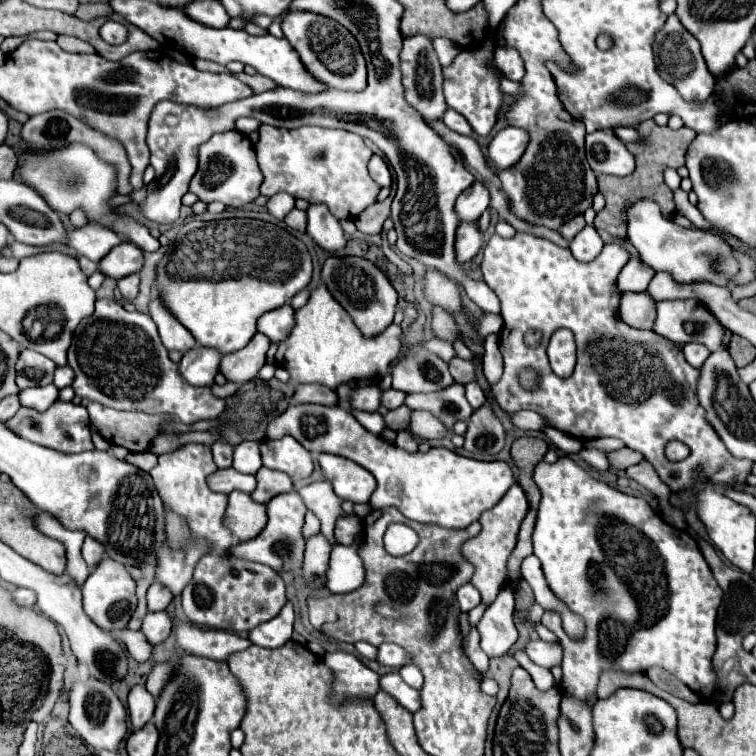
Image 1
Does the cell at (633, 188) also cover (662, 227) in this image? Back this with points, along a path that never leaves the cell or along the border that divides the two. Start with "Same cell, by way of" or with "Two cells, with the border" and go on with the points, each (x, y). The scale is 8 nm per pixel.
Two cells, with the border (627, 238), (627, 209), (629, 205), (635, 204), (642, 198), (655, 200), (662, 209), (662, 214), (672, 218)

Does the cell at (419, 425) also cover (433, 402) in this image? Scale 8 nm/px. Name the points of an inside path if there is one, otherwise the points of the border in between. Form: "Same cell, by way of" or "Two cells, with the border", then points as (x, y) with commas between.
Two cells, with the border (413, 411), (427, 410), (428, 412), (431, 412), (435, 416), (435, 419), (441, 420), (452, 431)

